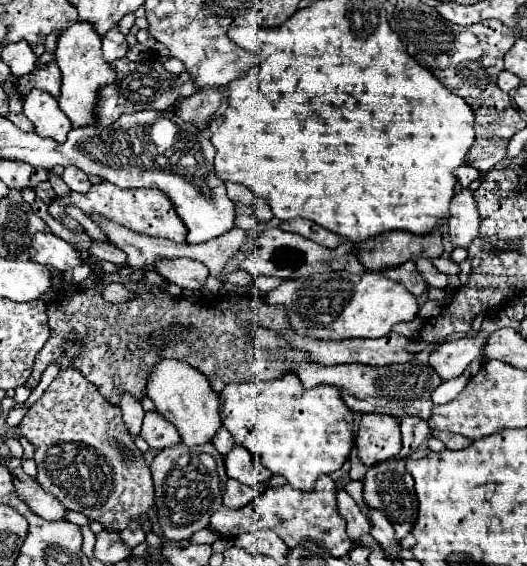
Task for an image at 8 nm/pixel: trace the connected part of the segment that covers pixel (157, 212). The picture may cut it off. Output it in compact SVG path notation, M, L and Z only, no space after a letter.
M101 182L97 186L91 186L89 192L85 194L77 194L71 192L67 198L57 198L51 206L49 206L49 214L57 220L61 220L61 216L65 214L63 206L73 204L77 208L81 208L87 214L101 214L101 216L109 216L111 220L117 220L119 224L147 234L147 236L161 236L161 238L169 238L173 242L185 242L187 236L187 228L181 222L181 218L177 216L173 202L169 198L165 198L165 194L161 190L151 190L151 188L135 188L135 190L121 190L115 184L109 182Z

